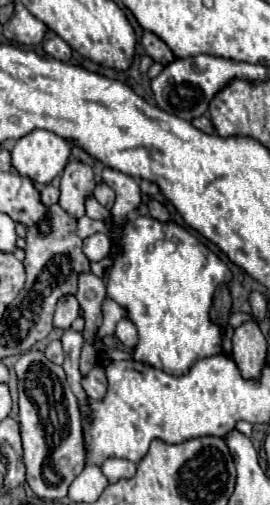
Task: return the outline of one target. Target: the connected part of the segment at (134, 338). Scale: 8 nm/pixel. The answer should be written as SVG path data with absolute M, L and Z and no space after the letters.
M120 319L116 325L116 337L126 345L126 347L134 347L138 343L138 331L136 325L130 319Z

